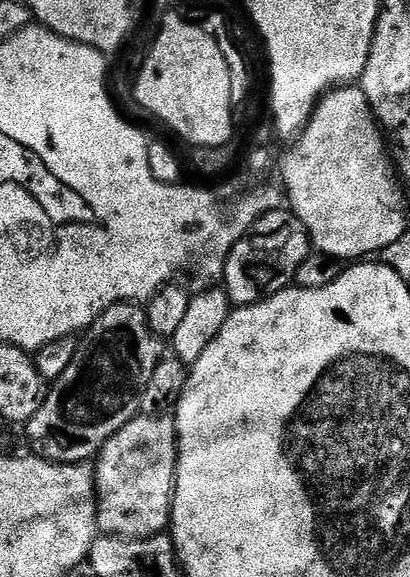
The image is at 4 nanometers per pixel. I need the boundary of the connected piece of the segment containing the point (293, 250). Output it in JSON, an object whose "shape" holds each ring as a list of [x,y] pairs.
{"shape":[[[279,210],[259,216],[258,221],[242,233],[226,257],[224,287],[231,305],[255,304],[264,294],[283,292],[291,287],[296,270],[300,270],[300,262],[304,262],[311,251],[310,235],[293,211]]]}

